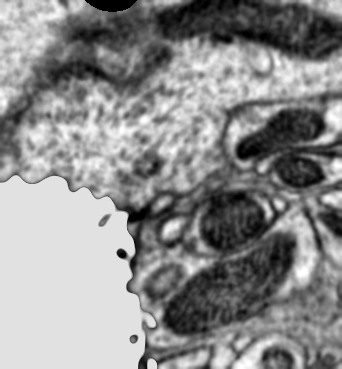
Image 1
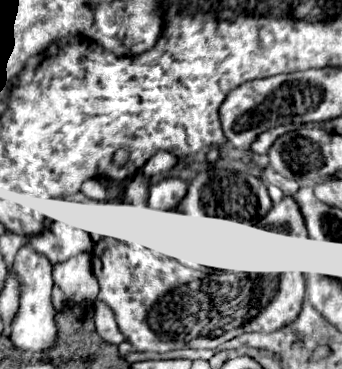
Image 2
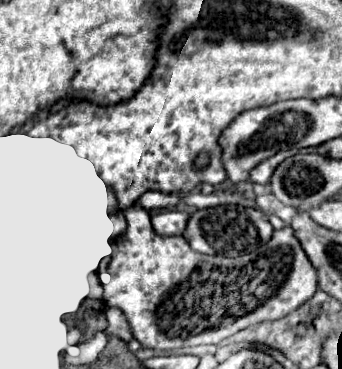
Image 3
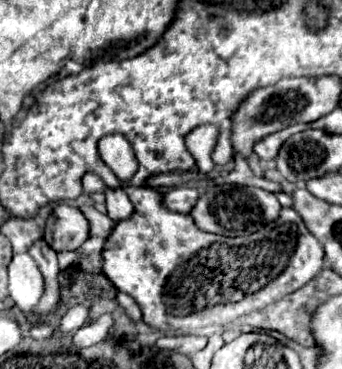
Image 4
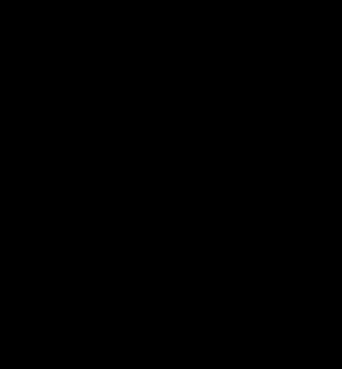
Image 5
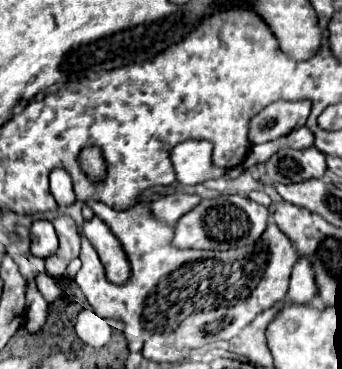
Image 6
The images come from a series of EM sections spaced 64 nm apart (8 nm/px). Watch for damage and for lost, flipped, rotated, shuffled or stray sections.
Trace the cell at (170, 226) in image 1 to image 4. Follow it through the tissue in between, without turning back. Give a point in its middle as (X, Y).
(181, 200)

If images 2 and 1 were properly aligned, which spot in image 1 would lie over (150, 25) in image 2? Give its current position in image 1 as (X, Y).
(152, 48)

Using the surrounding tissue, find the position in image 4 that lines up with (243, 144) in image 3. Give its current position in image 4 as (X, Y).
(243, 121)

